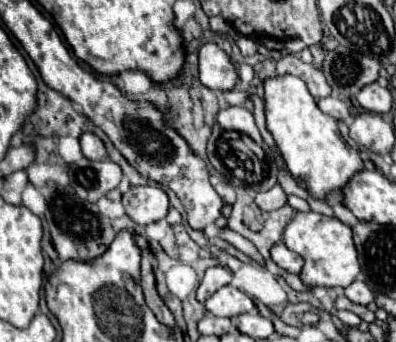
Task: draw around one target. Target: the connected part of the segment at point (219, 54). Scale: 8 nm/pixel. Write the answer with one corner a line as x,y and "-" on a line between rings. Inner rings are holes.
204,44
198,54
200,82
216,92
226,92
236,86
236,70
228,54
216,44

